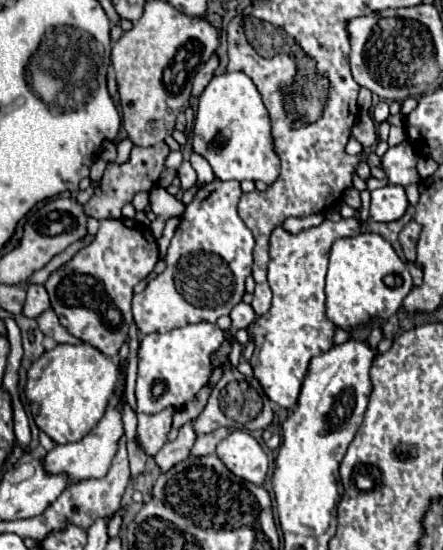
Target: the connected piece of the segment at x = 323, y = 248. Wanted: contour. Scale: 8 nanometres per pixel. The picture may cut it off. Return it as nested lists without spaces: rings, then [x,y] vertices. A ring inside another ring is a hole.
[[[342,218],[338,222],[324,220],[320,226],[312,226],[298,234],[284,230],[284,226],[276,226],[270,236],[270,264],[268,264],[268,284],[272,288],[272,306],[270,310],[254,322],[254,356],[250,358],[250,366],[254,370],[256,380],[262,384],[266,396],[278,404],[280,408],[294,408],[296,396],[300,396],[300,384],[304,384],[304,376],[308,376],[308,364],[314,356],[330,350],[334,346],[336,326],[326,316],[326,296],[324,296],[324,280],[328,270],[328,256],[334,240],[346,236],[360,234],[358,218]]]

